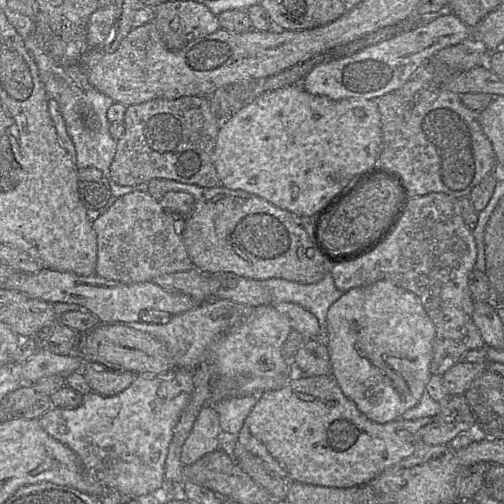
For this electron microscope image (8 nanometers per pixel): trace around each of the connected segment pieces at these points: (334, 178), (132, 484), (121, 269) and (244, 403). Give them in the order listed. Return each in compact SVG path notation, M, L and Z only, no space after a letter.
M300 83L261 94L225 119L212 153L221 185L259 196L296 217L315 215L351 183L377 167L382 148L381 114L372 99L332 100L307 92Z
M176 369L173 372L164 373L171 373L171 375L168 377L168 379L165 380L160 378L153 378L152 380L148 380L136 375L133 383L127 389L114 396L102 396L92 391L83 396L82 402L78 407L73 409L61 409L52 407L38 418L38 422L40 426L52 438L71 449L78 456L83 467L98 481L106 485L113 493L117 493L124 499L150 494L164 487L165 462L169 445L173 437L173 431L182 411L188 405L193 392L193 369Z
M134 191L117 198L106 212L91 223L97 241L96 274L109 280L133 284L152 282L157 276L194 268L182 238L185 220L192 213L194 204L194 197L181 191L167 192L159 201L148 191Z
M241 395L227 397L214 403L222 436L238 436L257 400L258 395Z

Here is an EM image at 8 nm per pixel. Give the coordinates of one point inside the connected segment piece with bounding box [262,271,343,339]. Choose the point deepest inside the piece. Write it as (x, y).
(316, 298)

